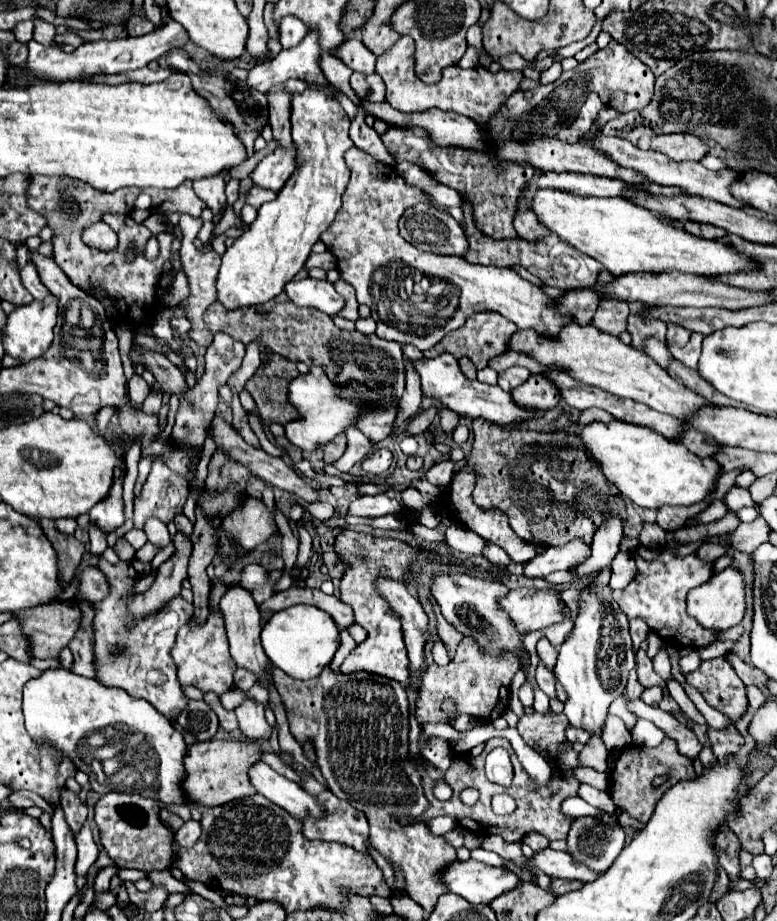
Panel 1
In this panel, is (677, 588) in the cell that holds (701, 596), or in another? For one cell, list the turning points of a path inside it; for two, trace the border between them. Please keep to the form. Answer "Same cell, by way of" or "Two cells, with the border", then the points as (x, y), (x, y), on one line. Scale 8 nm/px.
Two cells, with the border (714, 573), (708, 582), (693, 588), (688, 593), (686, 605), (687, 612), (692, 616), (692, 619), (697, 620), (703, 628), (720, 631)

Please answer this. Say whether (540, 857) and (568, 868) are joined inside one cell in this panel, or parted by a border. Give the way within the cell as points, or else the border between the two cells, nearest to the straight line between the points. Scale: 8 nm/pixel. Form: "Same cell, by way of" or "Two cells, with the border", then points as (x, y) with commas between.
Same cell, by way of (546, 864)

